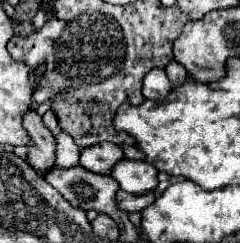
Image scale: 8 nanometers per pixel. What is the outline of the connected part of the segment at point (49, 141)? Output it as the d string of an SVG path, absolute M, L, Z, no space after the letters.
M29 109L27 113L23 113L21 123L31 139L31 145L27 147L29 165L33 165L33 169L39 173L55 167L55 137L45 129L41 117L33 109Z

